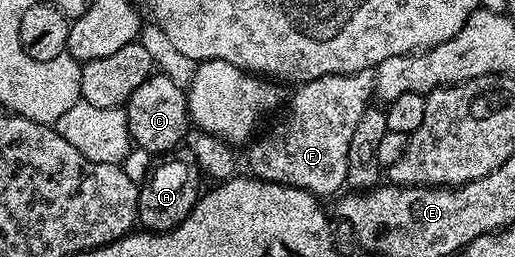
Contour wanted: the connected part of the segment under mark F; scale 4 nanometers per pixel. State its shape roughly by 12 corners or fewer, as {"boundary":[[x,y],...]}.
{"boundary":[[371,70],[297,85],[249,145],[249,175],[319,198],[347,187]]}

